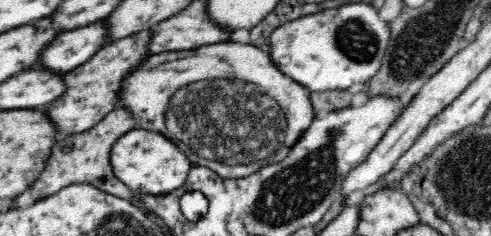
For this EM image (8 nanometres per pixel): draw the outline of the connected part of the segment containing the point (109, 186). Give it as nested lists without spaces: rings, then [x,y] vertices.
[[[114,109],[110,115],[106,115],[90,131],[84,131],[80,135],[70,135],[66,139],[56,141],[54,147],[52,147],[52,153],[50,153],[50,157],[46,161],[44,173],[40,173],[40,177],[30,187],[30,195],[34,199],[42,199],[42,197],[48,197],[52,193],[58,193],[62,187],[68,187],[76,183],[90,183],[90,185],[96,185],[98,189],[104,189],[106,193],[130,199],[132,197],[130,189],[124,183],[120,183],[114,177],[114,173],[112,173],[112,167],[110,167],[110,145],[114,145],[116,139],[122,137],[122,133],[126,133],[130,129],[136,129],[136,125],[138,125],[136,119],[128,111]]]

